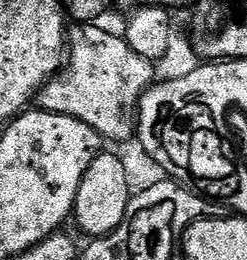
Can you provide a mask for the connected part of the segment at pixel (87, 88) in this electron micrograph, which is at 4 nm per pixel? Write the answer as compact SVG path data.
M75 24L68 33L68 60L35 94L41 112L80 119L110 142L133 138L136 131L136 104L155 84L155 64L138 56L123 36L100 28L99 24Z

